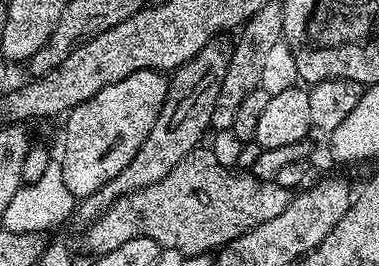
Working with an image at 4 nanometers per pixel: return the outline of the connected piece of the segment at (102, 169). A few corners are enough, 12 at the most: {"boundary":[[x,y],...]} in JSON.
{"boundary":[[157,70],[69,111],[61,165],[76,200],[109,184],[165,104]]}

